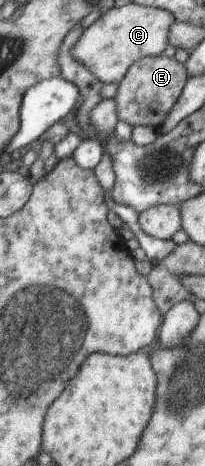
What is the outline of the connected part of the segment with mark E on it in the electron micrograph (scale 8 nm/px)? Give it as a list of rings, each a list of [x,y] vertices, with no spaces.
[[[172,53],[158,57],[143,57],[140,61],[136,61],[118,84],[115,97],[118,119],[126,121],[132,127],[148,125],[158,130],[166,119],[166,113],[178,101],[178,95],[182,93],[189,76],[185,65],[180,64]]]

